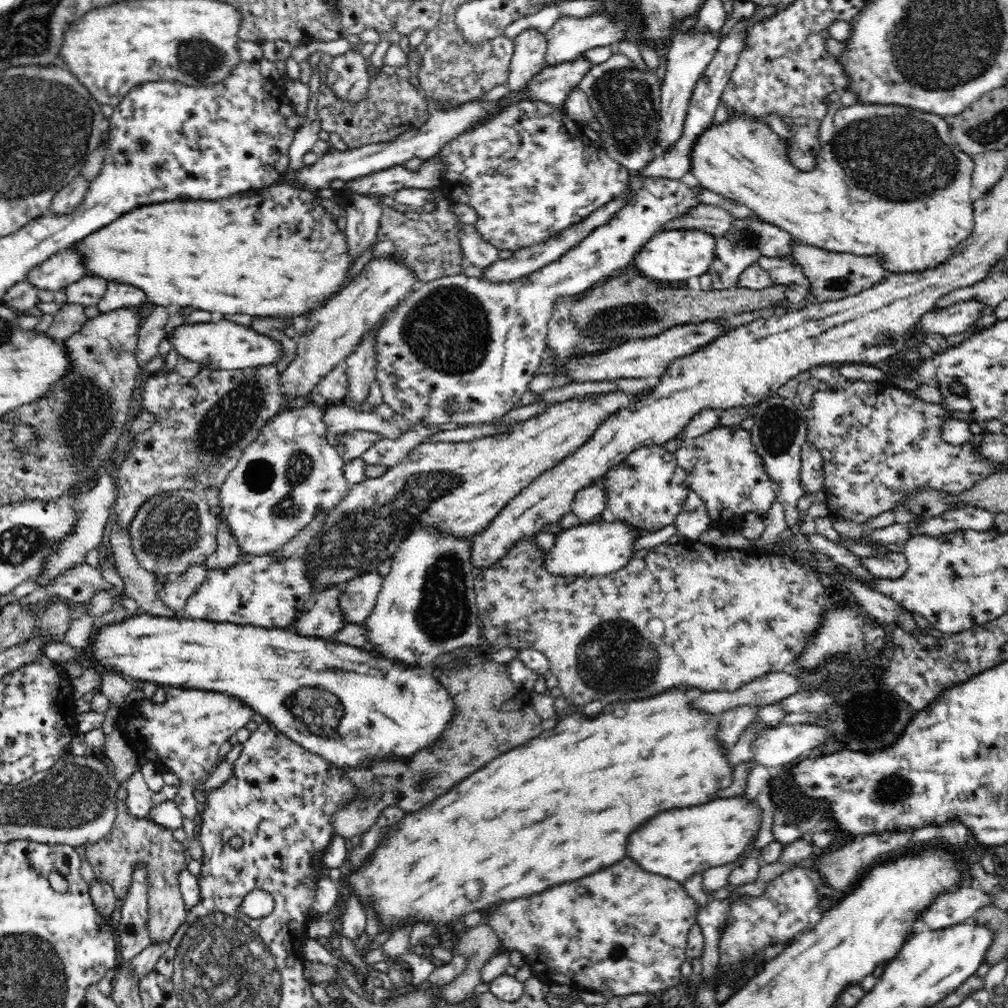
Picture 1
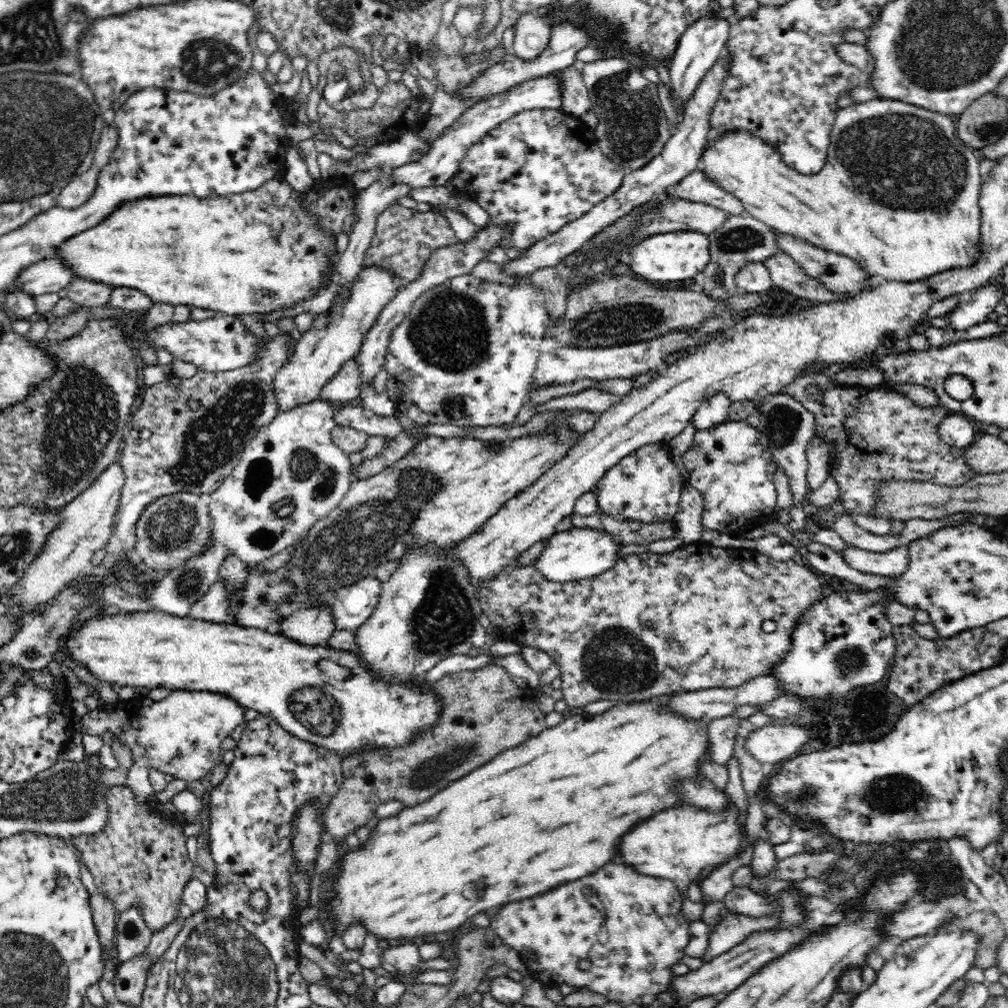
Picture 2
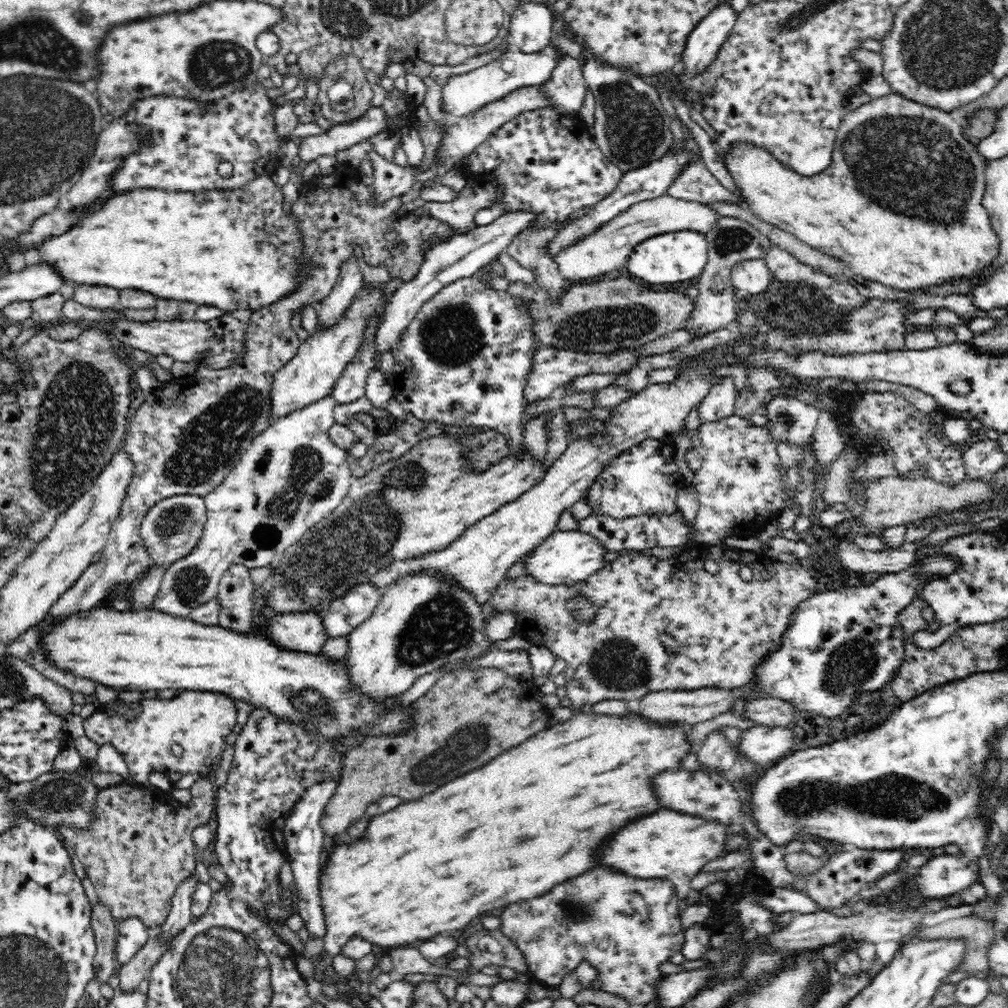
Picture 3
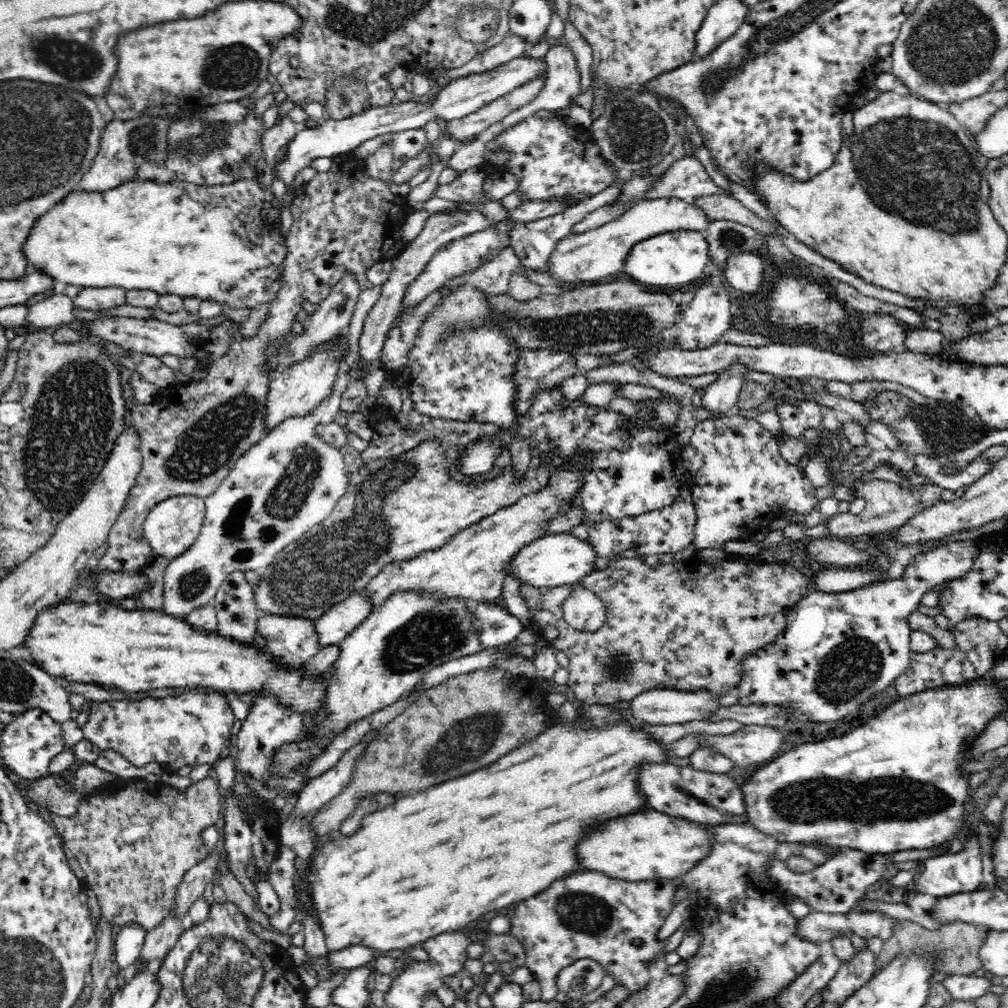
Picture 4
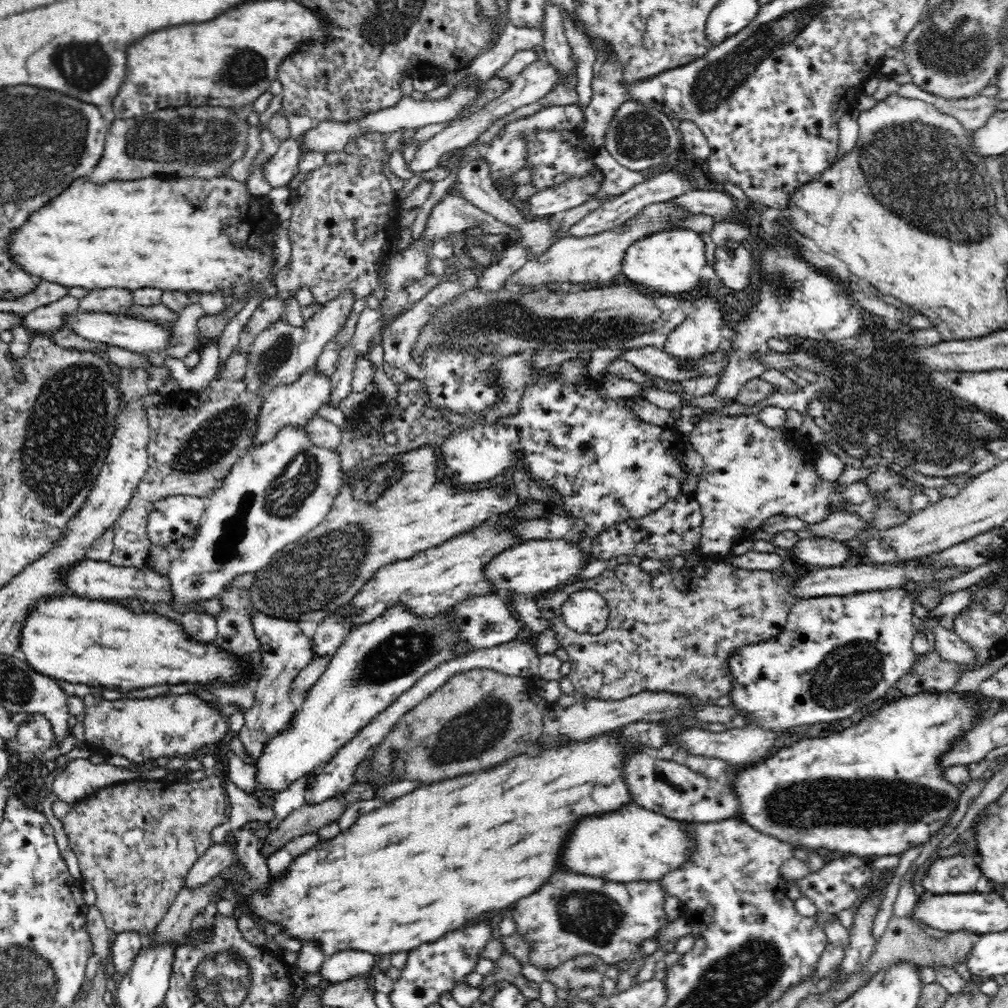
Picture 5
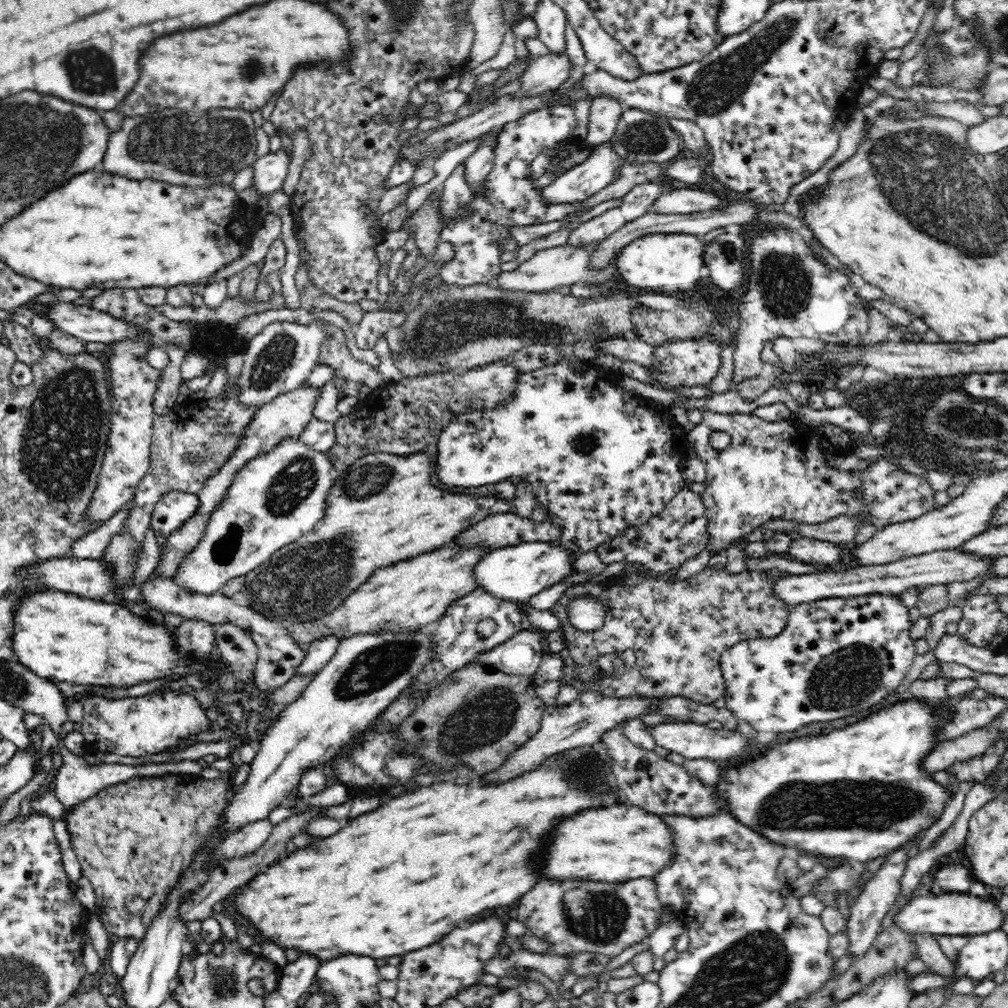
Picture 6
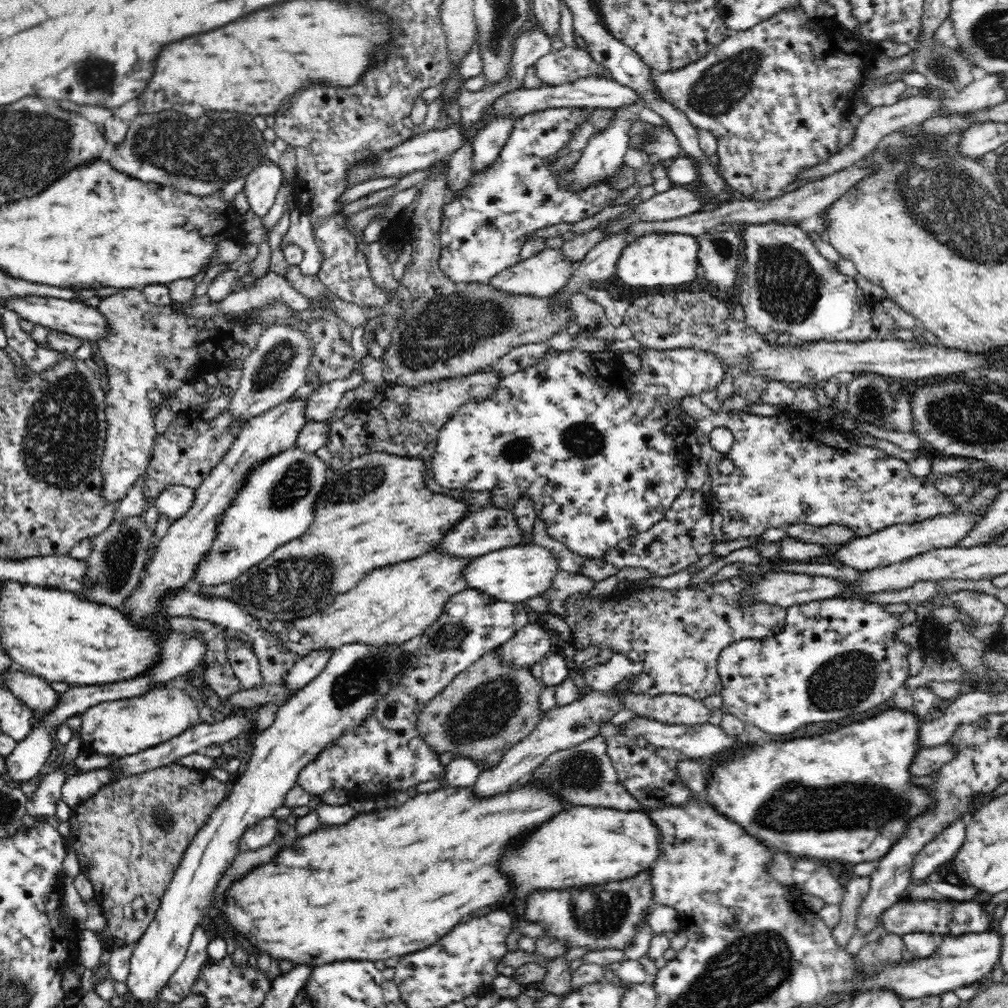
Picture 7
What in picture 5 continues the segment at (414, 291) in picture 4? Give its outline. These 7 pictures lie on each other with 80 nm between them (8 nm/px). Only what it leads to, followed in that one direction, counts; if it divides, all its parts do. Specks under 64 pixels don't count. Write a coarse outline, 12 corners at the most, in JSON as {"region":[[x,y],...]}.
{"region":[[572,177],[524,202],[528,218],[560,215],[600,190],[600,177]]}

